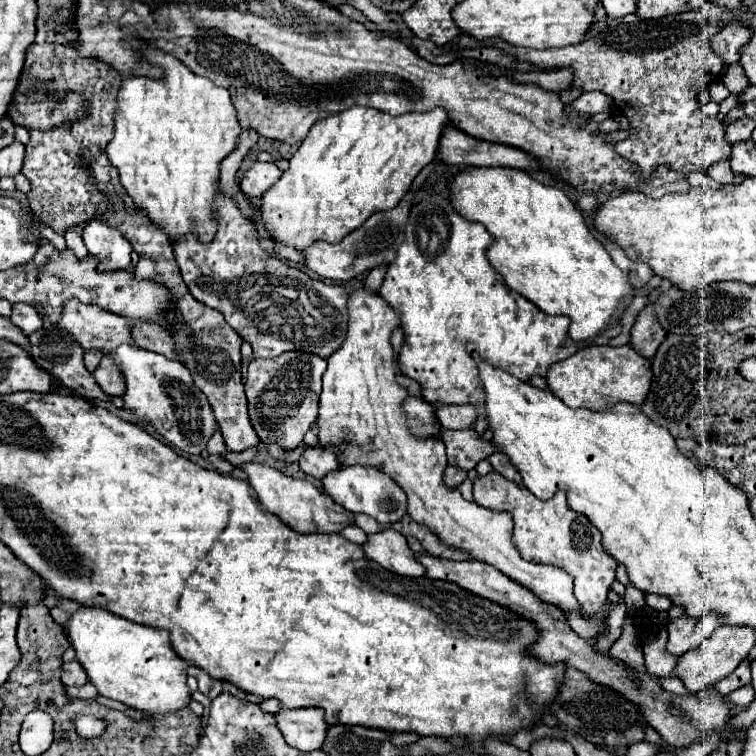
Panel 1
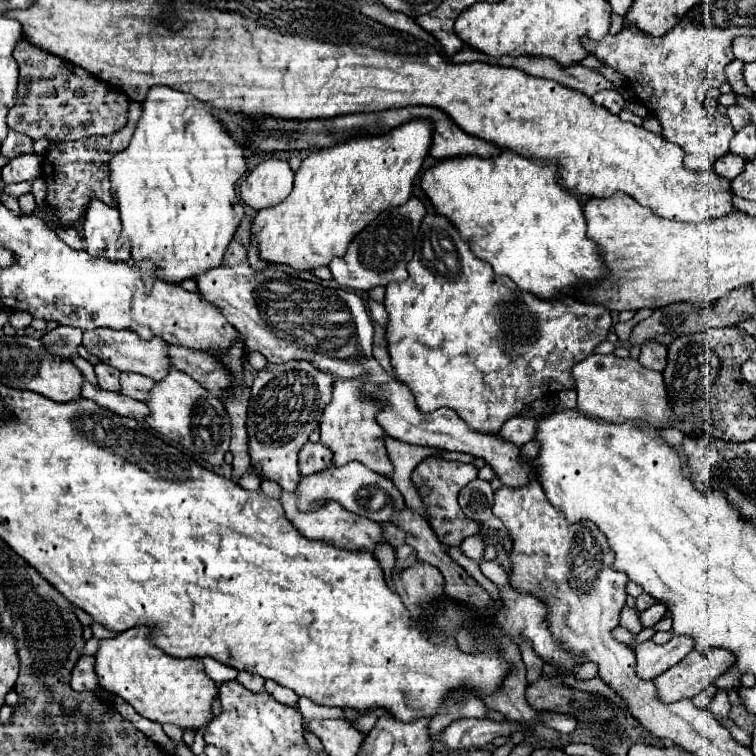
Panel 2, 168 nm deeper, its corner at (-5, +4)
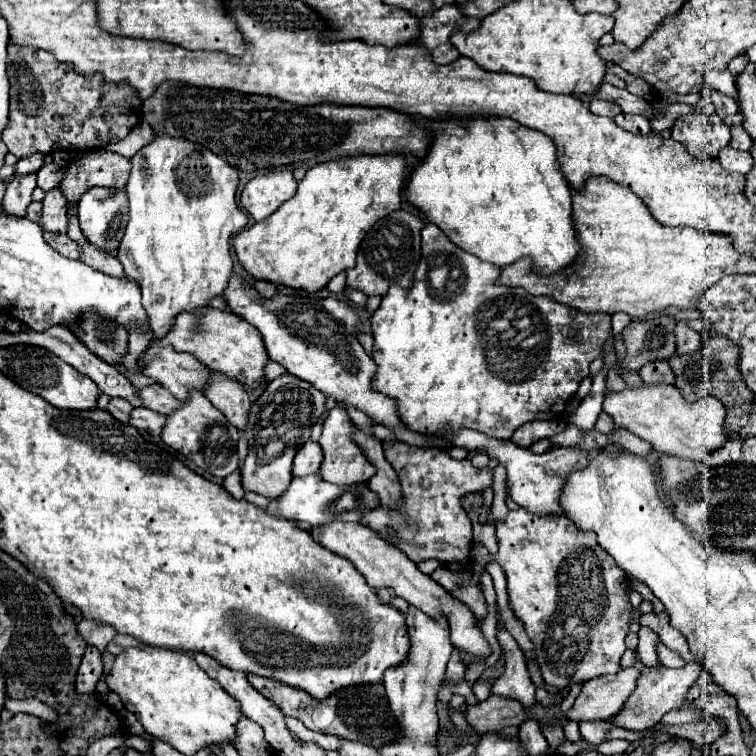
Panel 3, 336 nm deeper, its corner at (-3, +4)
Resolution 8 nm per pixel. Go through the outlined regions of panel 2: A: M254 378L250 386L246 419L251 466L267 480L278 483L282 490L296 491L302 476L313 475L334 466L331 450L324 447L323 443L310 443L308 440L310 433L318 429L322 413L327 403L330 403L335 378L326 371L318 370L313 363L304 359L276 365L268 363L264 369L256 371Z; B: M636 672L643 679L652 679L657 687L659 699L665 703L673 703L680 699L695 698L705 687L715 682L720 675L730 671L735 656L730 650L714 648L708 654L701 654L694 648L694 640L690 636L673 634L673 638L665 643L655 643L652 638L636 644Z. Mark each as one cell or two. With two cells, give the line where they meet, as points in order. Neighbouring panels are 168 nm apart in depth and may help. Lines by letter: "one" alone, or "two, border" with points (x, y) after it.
A: two, border (308, 442), (297, 455), (298, 470), (301, 476)
B: two, border (694, 648), (673, 665), (652, 680)

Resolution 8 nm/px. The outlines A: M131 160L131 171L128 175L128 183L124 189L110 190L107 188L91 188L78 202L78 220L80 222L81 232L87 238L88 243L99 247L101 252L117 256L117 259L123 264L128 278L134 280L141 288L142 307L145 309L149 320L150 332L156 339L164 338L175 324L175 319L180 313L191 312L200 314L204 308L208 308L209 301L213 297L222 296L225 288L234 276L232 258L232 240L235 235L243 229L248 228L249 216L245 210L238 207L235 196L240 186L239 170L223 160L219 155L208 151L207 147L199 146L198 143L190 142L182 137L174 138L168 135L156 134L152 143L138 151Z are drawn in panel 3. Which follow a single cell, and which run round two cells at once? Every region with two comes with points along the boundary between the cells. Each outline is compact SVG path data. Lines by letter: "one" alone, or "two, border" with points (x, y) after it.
A: two, border (125, 189), (127, 224), (116, 248), (116, 255)

